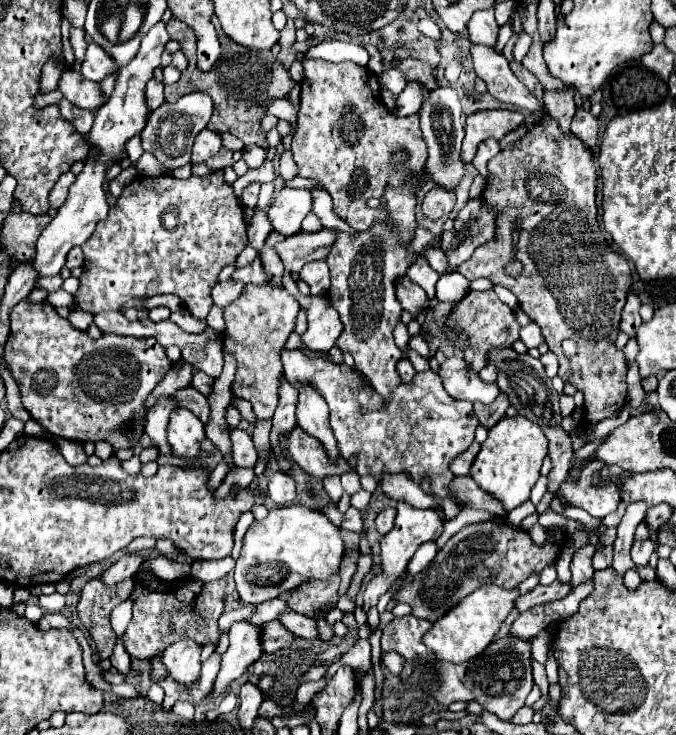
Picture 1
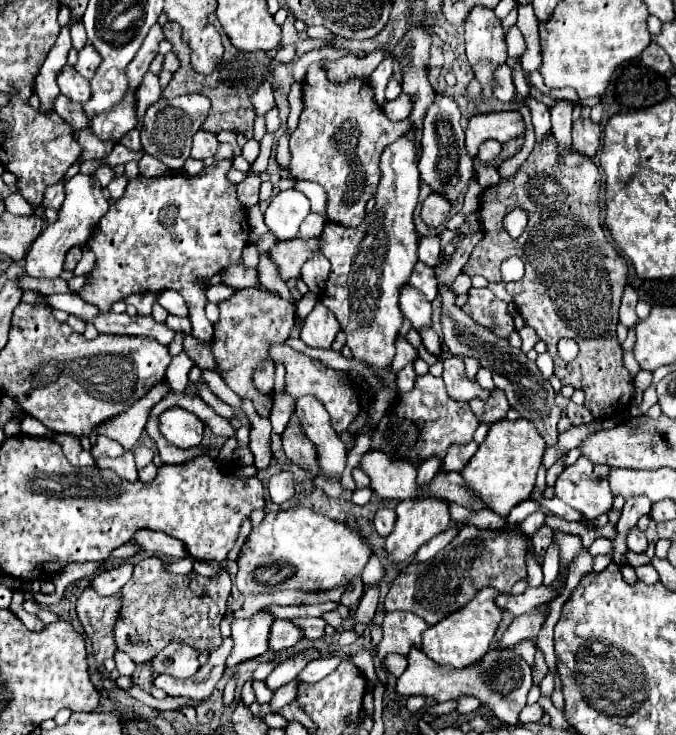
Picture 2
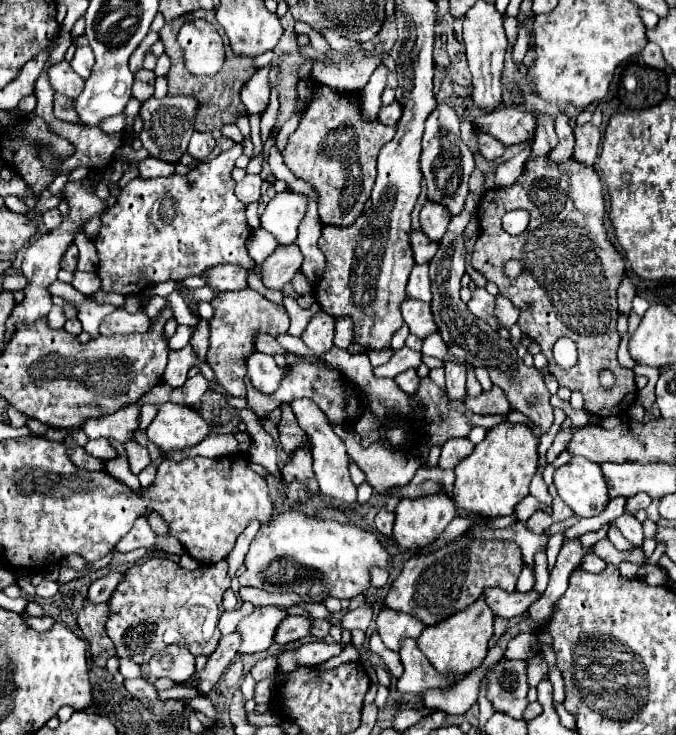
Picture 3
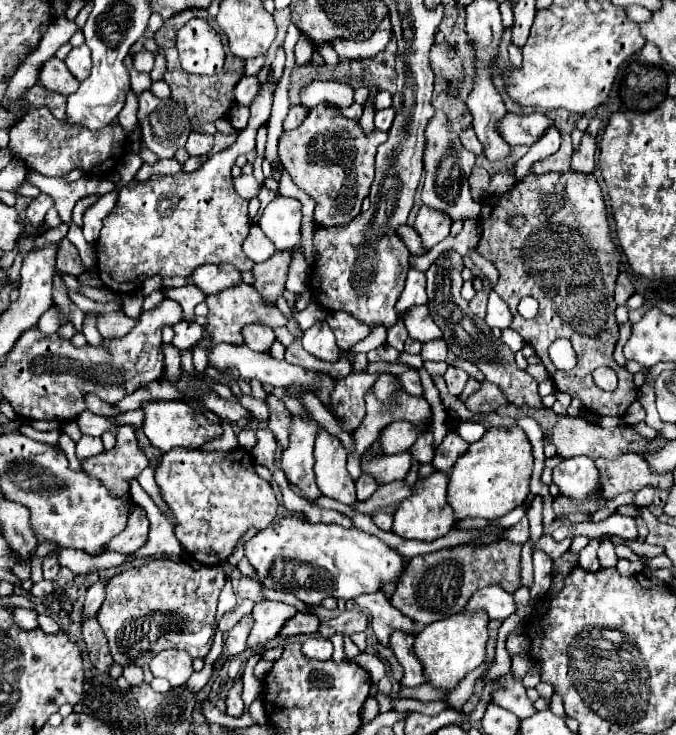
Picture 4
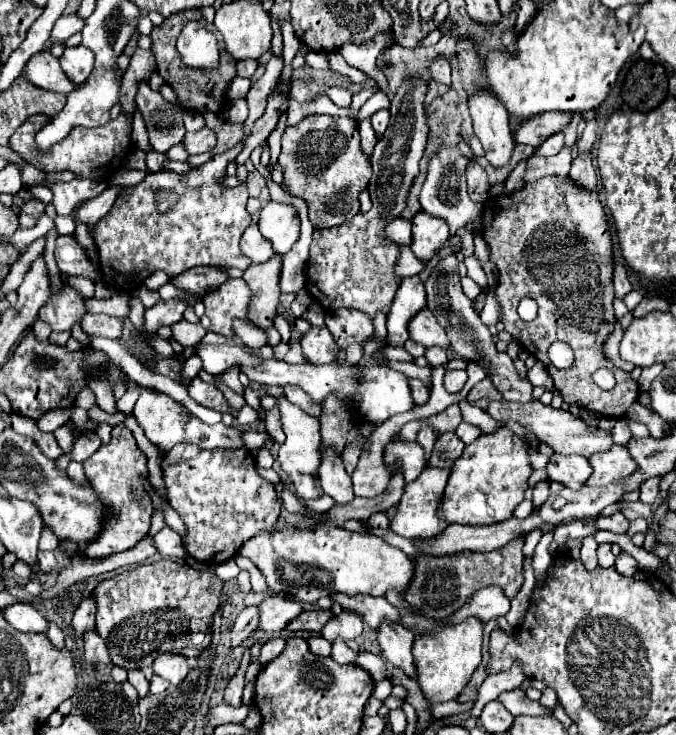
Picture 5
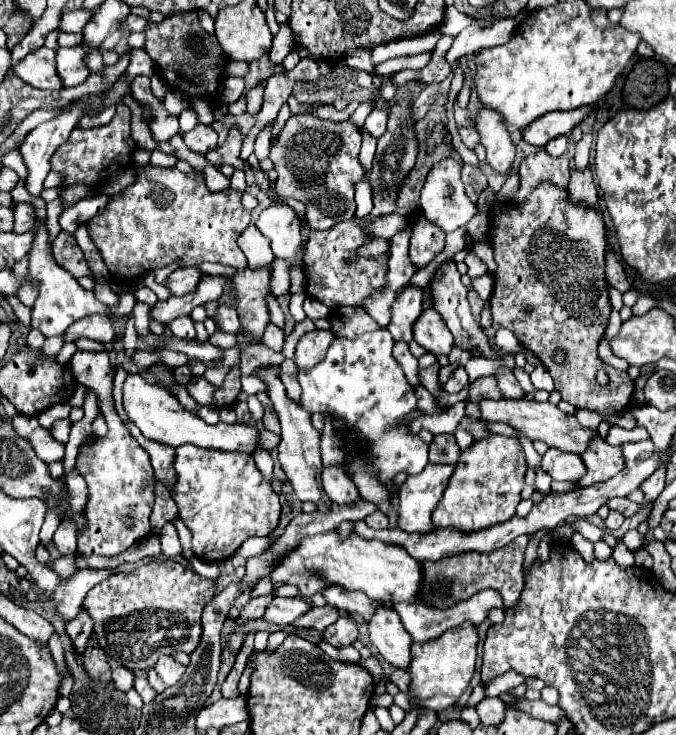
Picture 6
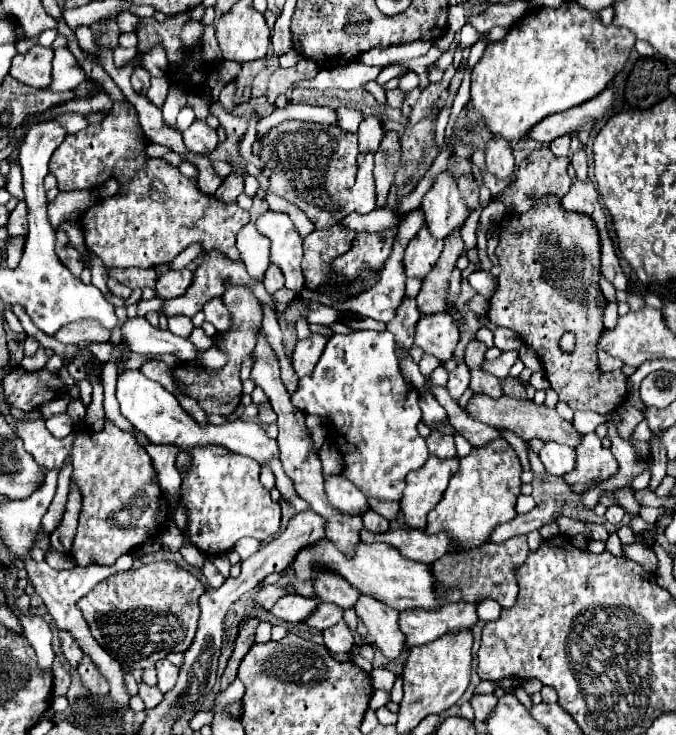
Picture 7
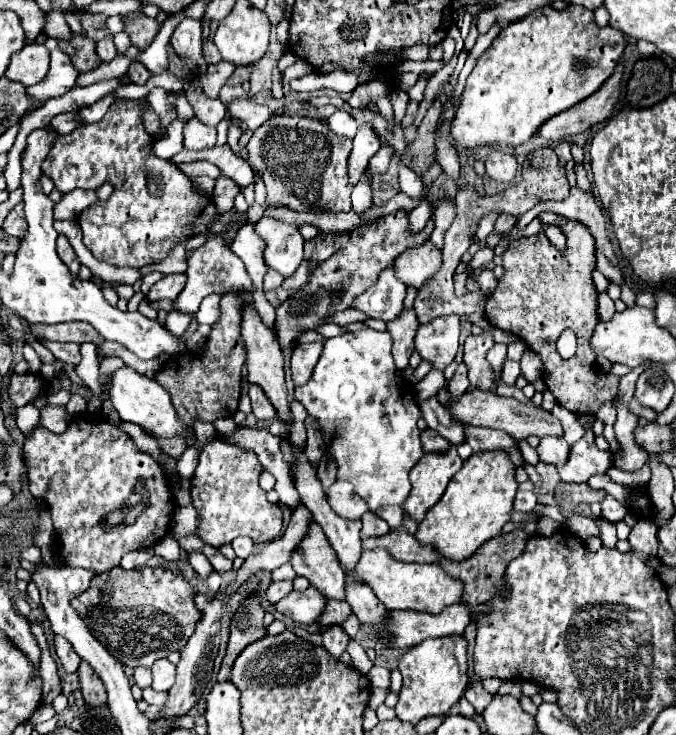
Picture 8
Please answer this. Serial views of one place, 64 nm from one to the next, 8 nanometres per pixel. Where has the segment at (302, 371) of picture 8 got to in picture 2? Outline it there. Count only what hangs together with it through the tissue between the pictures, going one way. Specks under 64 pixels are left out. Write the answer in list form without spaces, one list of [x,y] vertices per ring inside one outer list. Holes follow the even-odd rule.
[[[316,302],[314,310],[306,316],[300,338],[310,348],[330,348],[338,330],[340,324],[334,318],[334,314],[322,302]]]

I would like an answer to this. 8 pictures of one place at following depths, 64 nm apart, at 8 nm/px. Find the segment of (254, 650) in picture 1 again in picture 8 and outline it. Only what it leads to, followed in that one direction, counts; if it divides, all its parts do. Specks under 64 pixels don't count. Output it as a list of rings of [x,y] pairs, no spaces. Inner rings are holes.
[[[308,586],[306,590],[292,590],[276,604],[276,610],[298,624],[314,624],[320,620],[326,604],[328,598],[320,596],[316,588]]]

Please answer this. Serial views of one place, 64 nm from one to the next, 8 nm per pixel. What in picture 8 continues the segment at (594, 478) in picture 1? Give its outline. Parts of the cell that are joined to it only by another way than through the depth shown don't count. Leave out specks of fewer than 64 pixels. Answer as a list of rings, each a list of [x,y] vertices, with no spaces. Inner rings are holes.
[[[556,436],[540,438],[540,444],[536,446],[540,460],[550,462],[550,464],[562,464],[568,458],[568,450],[570,450],[570,446],[566,444],[566,440],[556,438]]]

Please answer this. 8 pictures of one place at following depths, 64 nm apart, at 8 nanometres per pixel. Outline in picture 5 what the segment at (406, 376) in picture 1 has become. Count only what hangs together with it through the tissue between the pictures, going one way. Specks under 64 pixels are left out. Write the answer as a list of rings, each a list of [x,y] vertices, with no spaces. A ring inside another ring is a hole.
[[[410,378],[410,388],[412,388],[412,398],[414,398],[414,404],[422,406],[422,404],[426,404],[426,402],[428,402],[430,392],[428,392],[428,388],[426,388],[420,380]]]

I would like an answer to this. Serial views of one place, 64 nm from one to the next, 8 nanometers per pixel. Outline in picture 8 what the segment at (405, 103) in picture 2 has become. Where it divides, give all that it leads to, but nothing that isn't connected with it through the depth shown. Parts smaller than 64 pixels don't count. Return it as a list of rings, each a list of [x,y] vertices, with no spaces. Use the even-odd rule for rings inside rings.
[[[362,124],[358,128],[358,134],[354,136],[354,146],[348,158],[348,178],[350,184],[358,184],[358,180],[362,178],[366,164],[370,160],[370,156],[380,148],[380,140],[378,136],[372,132],[372,124]]]

